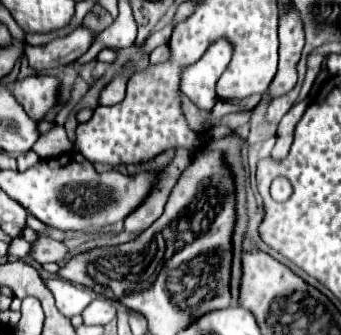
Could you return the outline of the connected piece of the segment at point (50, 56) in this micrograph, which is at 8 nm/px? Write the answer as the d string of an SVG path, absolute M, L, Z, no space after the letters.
M81 26L65 38L51 40L43 46L27 46L25 56L35 72L43 72L45 68L53 70L75 62L81 54L89 50L89 46L91 46L91 30Z

